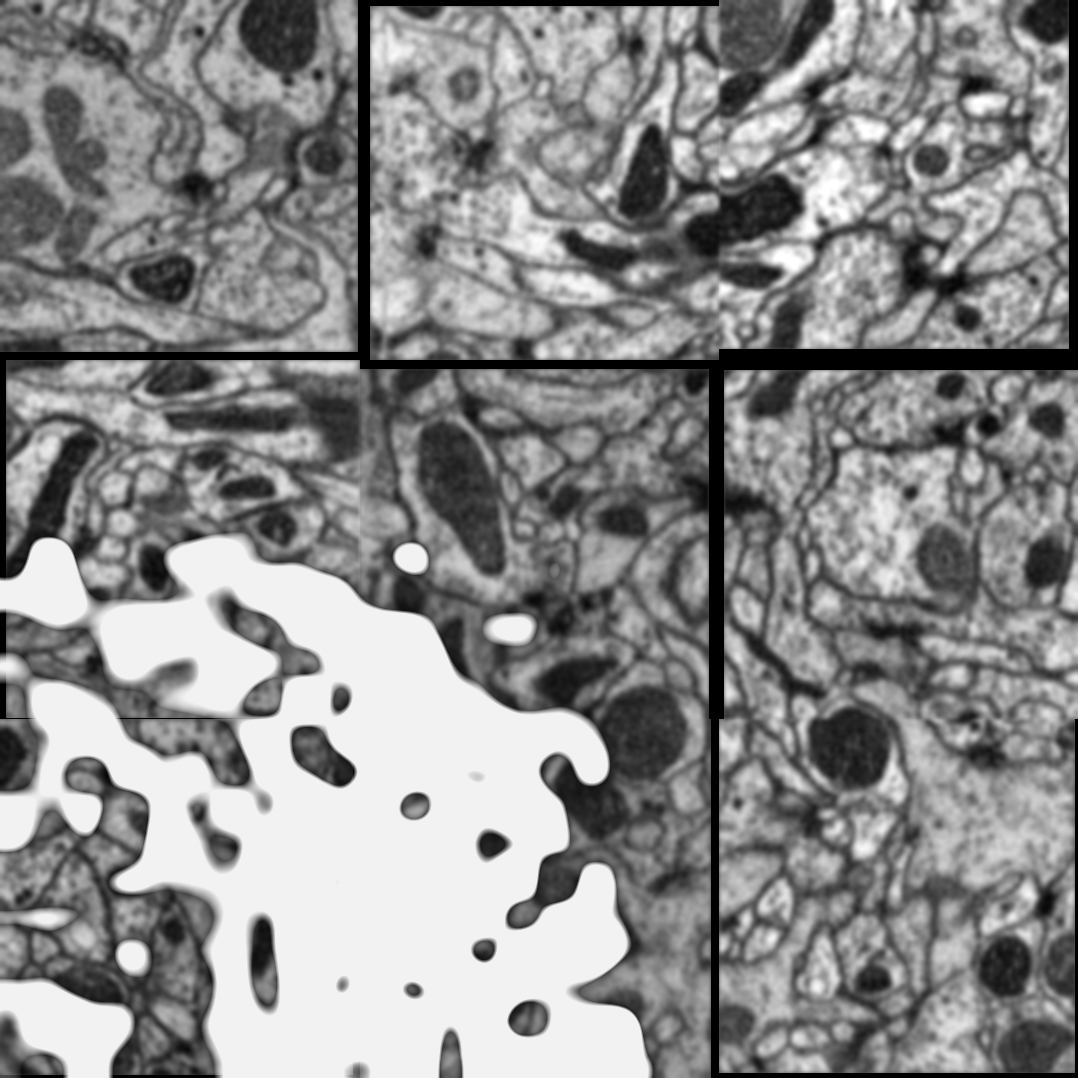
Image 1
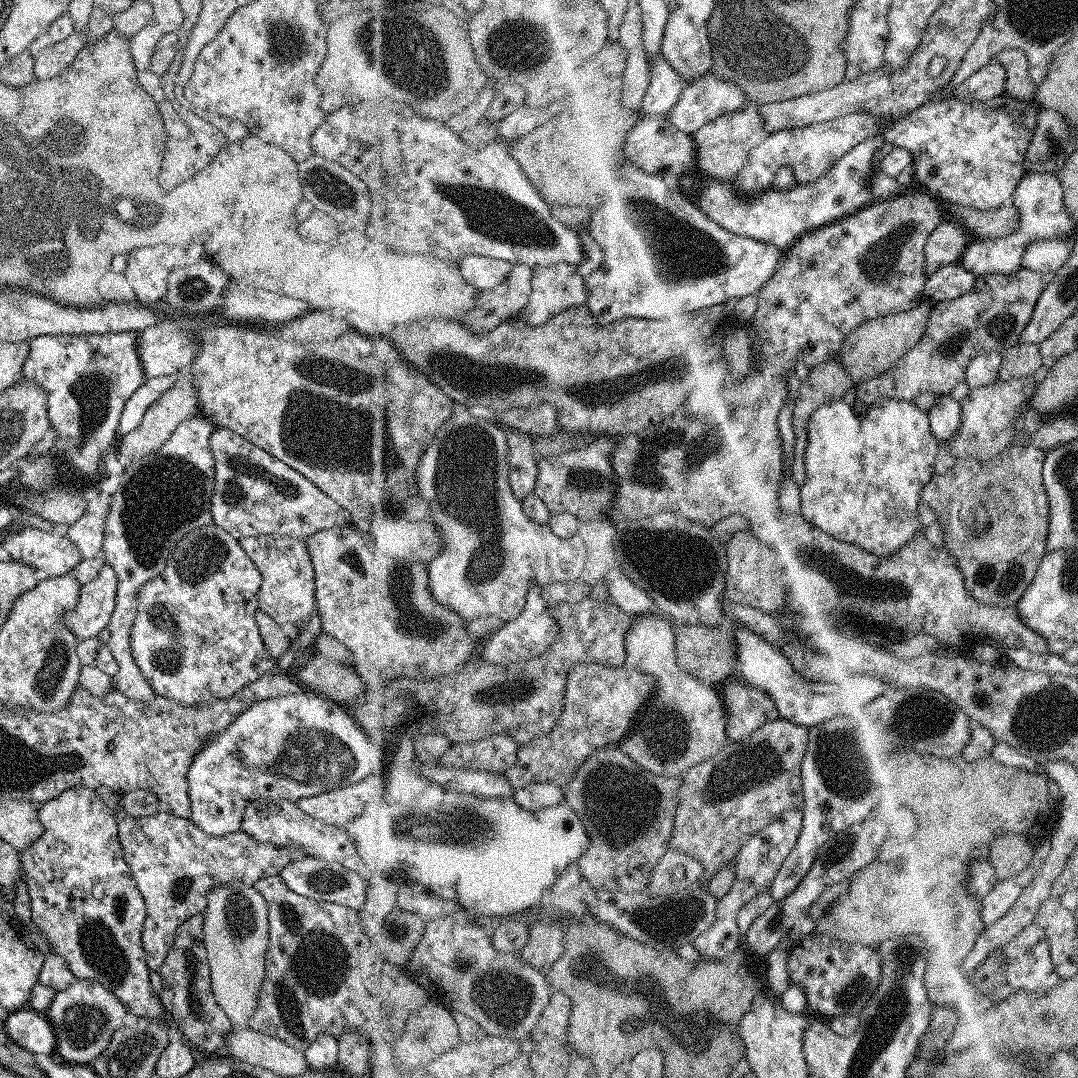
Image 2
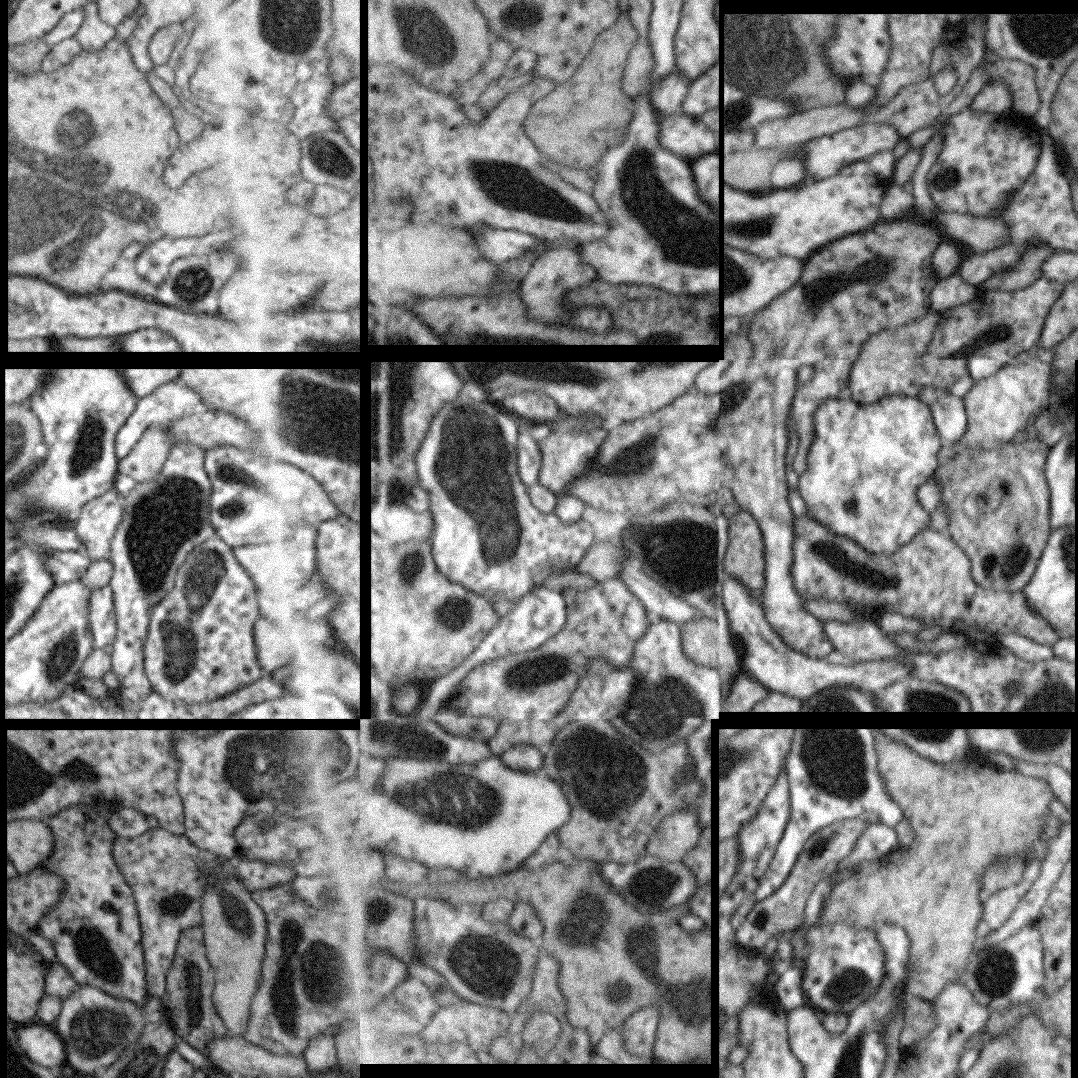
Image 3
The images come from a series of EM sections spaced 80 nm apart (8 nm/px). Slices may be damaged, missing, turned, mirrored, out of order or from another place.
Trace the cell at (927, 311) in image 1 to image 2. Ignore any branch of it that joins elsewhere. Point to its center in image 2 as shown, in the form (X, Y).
(880, 345)

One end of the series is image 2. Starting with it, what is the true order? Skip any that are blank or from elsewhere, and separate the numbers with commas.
2, 3, 1

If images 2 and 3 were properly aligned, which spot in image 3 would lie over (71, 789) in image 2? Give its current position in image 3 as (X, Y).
(76, 803)

